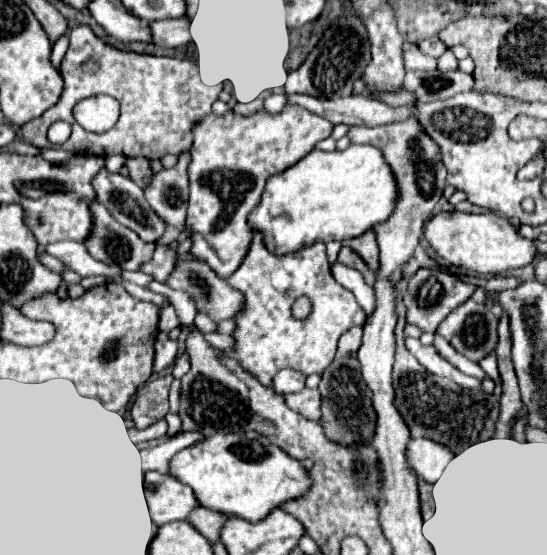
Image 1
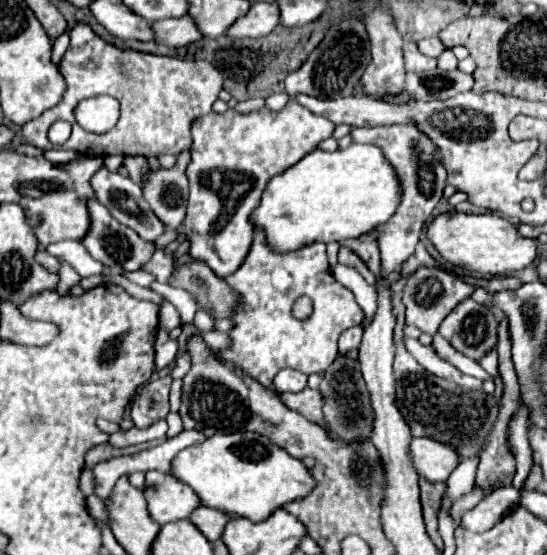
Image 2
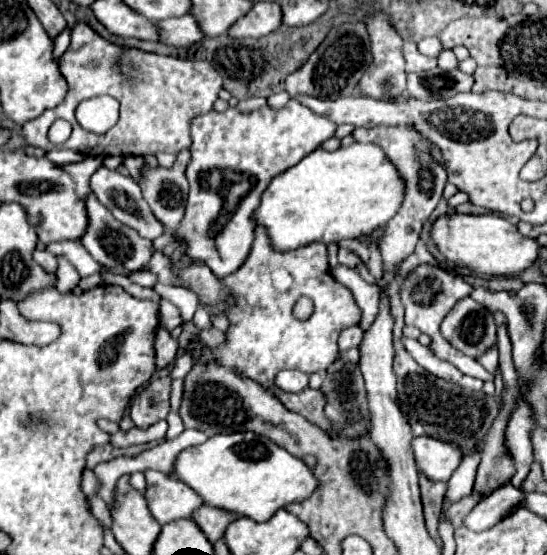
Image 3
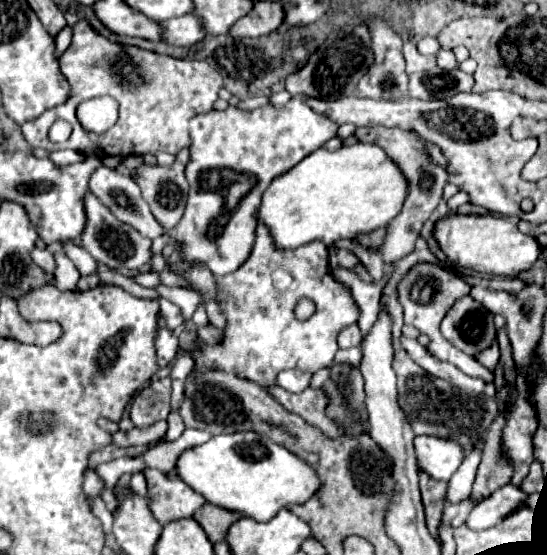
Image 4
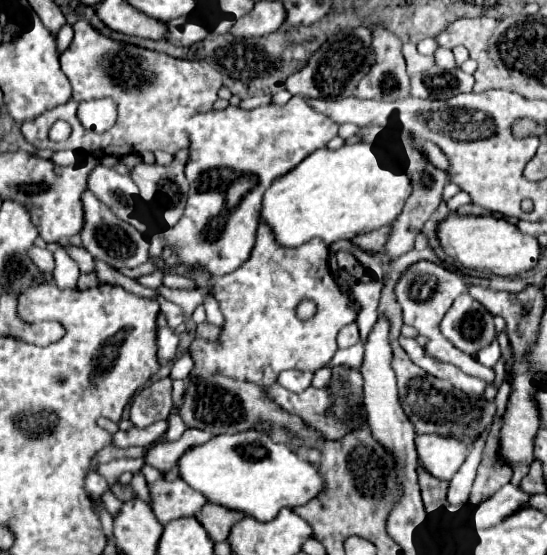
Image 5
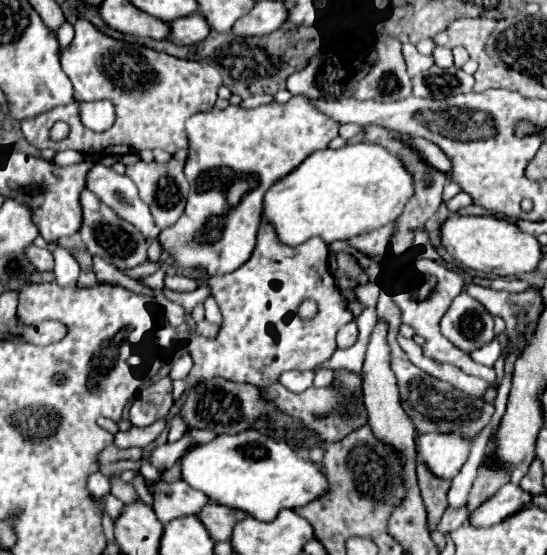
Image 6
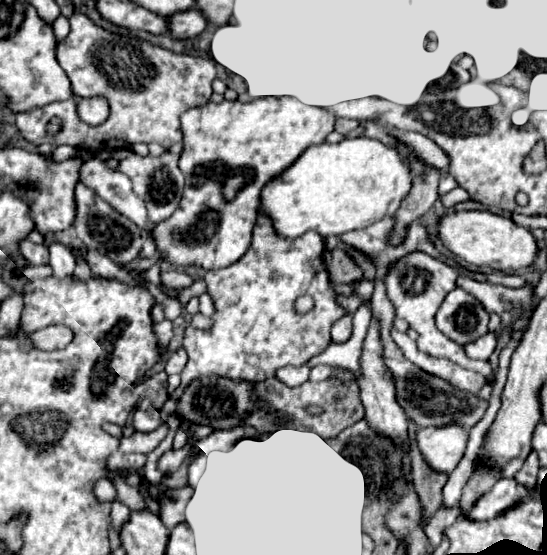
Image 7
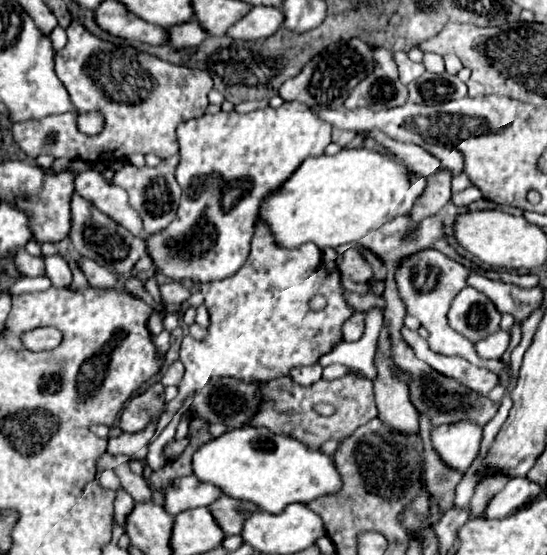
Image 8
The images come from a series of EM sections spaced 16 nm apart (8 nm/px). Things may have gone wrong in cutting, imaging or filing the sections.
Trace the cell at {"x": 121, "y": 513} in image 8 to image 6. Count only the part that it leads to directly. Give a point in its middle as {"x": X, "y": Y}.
{"x": 114, "y": 507}

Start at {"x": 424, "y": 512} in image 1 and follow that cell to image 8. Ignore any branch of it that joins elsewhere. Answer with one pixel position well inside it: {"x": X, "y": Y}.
{"x": 441, "y": 481}

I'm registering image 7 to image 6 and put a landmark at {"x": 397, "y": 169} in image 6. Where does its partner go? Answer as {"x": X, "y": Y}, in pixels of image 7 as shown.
{"x": 392, "y": 164}

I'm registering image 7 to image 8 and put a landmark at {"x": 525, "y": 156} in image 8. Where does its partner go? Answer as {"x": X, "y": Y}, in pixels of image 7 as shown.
{"x": 512, "y": 158}

